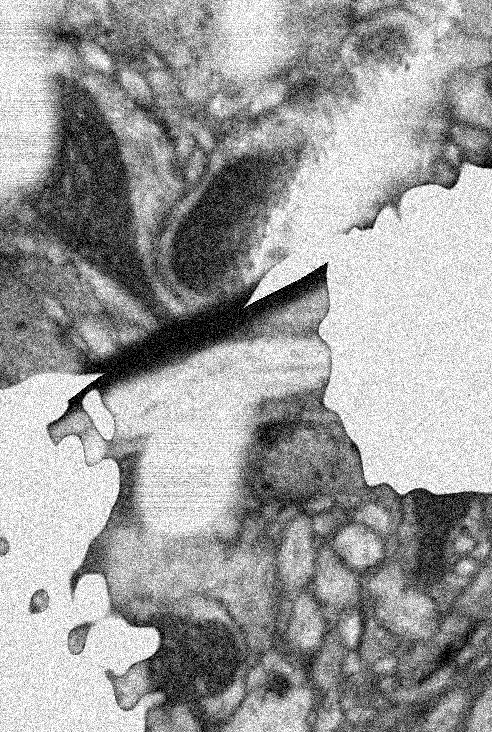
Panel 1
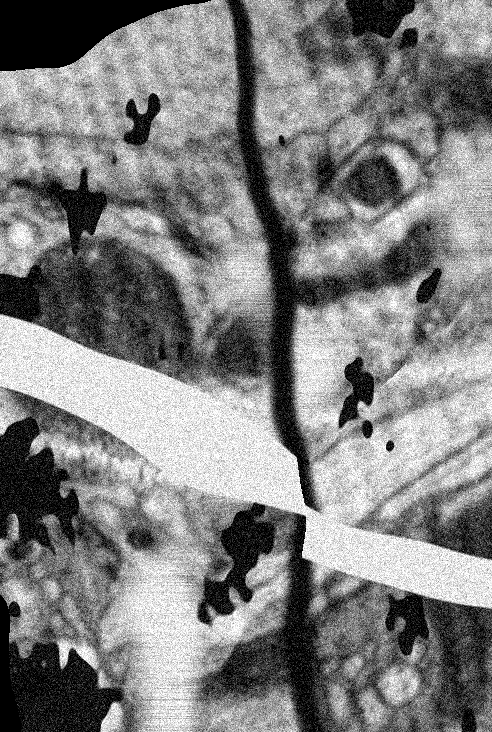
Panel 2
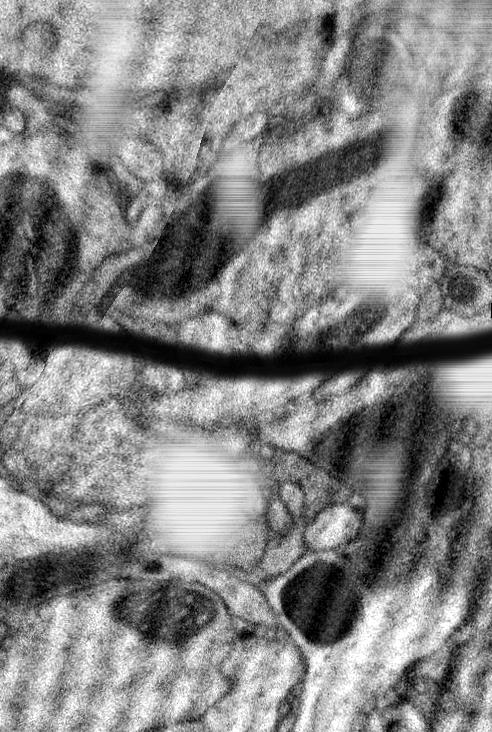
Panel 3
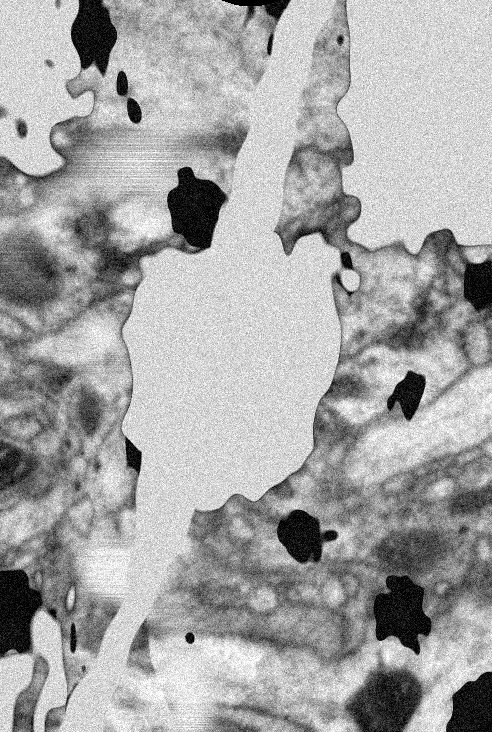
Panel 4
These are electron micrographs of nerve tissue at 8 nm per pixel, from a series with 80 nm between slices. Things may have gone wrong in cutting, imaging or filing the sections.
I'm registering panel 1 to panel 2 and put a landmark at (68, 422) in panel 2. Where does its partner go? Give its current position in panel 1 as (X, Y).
(59, 209)

